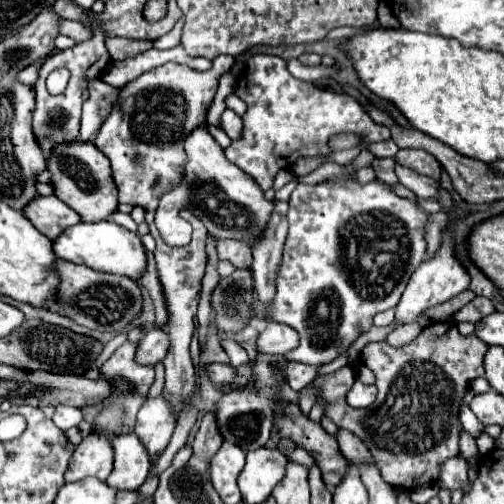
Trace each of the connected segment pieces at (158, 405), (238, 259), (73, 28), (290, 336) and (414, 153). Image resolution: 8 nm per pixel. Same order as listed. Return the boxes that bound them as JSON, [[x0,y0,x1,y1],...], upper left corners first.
[[136,399,174,453],[218,239,252,269],[60,21,90,41],[256,323,298,355],[394,149,442,179]]

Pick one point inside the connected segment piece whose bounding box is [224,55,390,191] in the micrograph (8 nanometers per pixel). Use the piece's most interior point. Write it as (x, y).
(285, 119)

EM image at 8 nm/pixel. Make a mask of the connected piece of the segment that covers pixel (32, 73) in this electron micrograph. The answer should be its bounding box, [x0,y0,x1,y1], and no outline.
[18,61,42,85]

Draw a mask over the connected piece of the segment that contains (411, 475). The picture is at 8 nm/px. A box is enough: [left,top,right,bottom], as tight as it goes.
[314,323,488,491]

